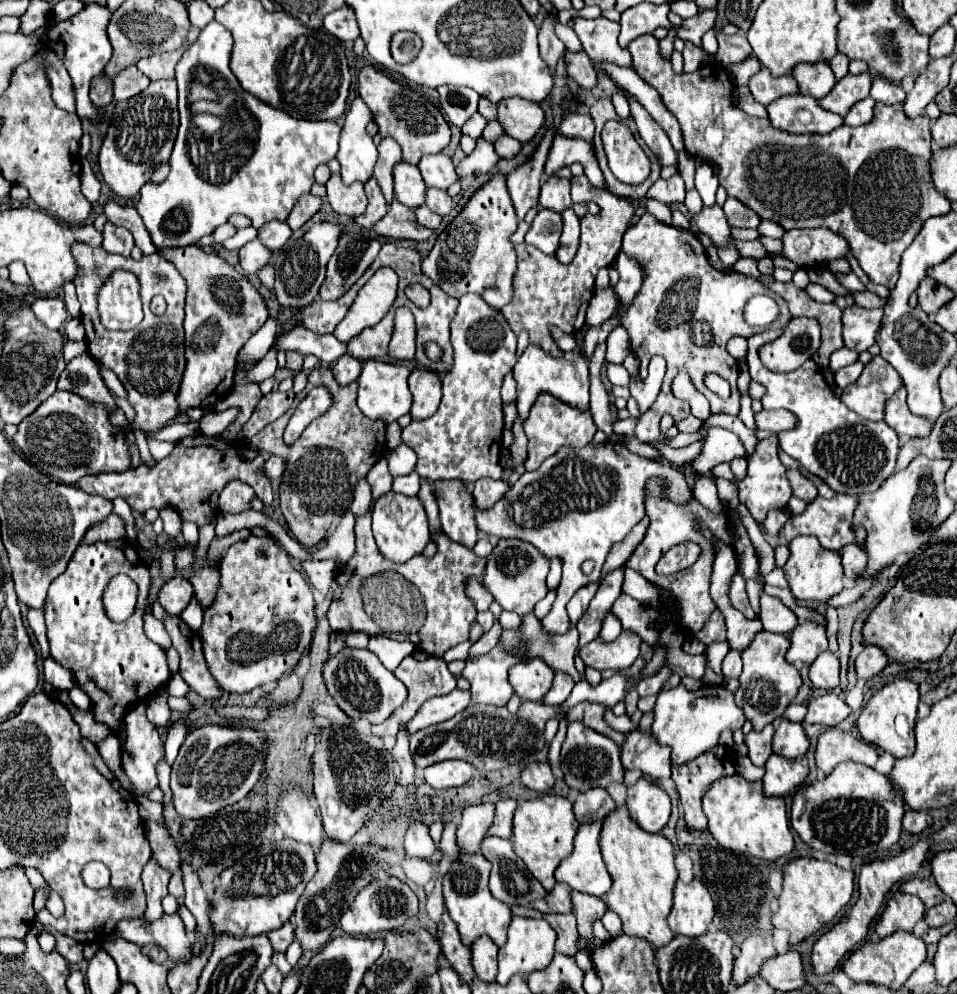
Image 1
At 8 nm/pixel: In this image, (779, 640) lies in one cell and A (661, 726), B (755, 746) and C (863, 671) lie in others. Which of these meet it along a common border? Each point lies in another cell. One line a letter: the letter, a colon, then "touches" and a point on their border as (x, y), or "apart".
A: touches (739, 707)
B: touches (762, 729)
C: apart

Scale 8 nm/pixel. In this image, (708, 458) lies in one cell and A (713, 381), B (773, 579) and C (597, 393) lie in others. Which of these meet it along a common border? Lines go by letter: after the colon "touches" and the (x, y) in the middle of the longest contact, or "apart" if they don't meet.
A: apart
B: apart
C: apart

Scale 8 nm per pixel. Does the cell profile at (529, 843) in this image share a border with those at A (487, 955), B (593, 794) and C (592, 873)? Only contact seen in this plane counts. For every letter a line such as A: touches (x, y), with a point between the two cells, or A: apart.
A: apart
B: touches (575, 815)
C: touches (567, 856)

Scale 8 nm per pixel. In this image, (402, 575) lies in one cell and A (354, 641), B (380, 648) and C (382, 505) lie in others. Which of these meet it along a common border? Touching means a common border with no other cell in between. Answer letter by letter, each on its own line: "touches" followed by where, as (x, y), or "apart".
A: touches (359, 631)
B: touches (394, 638)
C: touches (381, 552)

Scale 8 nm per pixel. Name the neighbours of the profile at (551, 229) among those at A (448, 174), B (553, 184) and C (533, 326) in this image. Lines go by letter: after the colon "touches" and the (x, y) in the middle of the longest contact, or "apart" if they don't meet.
A: apart
B: touches (549, 209)
C: touches (538, 249)

